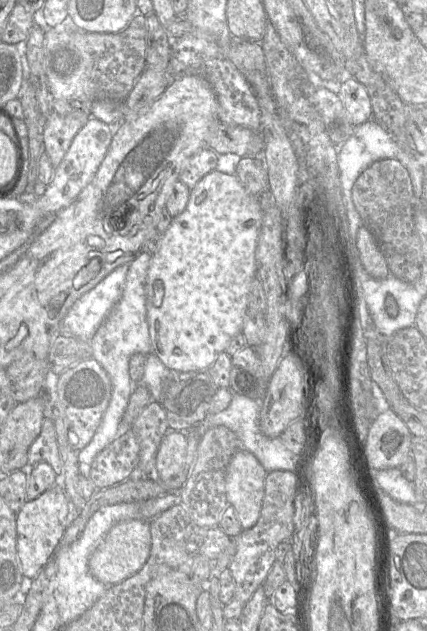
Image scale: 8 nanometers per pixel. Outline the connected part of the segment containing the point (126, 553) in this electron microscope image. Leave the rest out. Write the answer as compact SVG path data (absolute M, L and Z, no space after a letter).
M144 519L125 520L115 525L89 559L91 575L103 585L117 585L136 574L147 562L151 551L150 522Z

